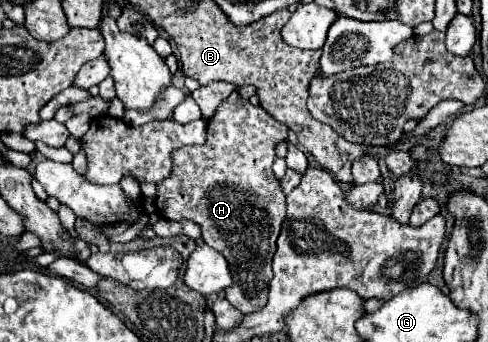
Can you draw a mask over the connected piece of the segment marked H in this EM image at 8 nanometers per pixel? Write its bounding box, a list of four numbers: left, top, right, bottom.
[156,91,288,309]

